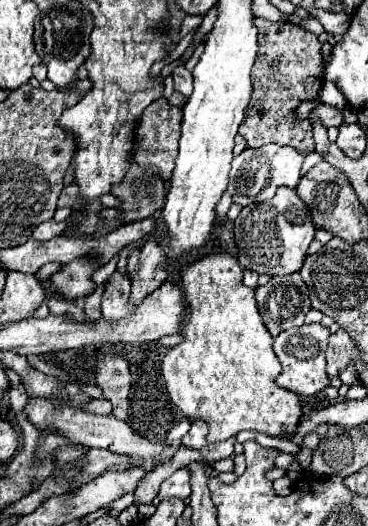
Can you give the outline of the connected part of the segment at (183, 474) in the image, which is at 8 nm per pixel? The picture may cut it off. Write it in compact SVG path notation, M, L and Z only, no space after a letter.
M179 469L175 471L171 477L167 477L161 483L159 489L159 499L167 499L167 497L179 497L179 499L187 499L191 495L191 487L189 487L189 471Z

